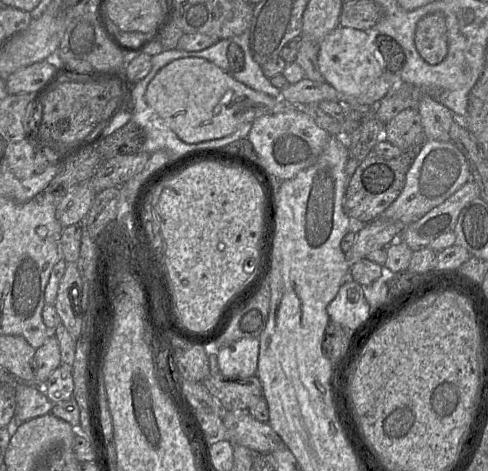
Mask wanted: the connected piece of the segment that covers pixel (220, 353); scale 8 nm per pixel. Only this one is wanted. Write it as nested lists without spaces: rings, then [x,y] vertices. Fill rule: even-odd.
[[[246,337],[228,346],[214,349],[220,373],[230,378],[256,375],[259,346],[259,338]]]

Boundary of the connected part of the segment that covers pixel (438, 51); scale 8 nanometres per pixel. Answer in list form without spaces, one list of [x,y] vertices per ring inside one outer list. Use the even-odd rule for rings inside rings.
[[[441,13],[428,14],[416,25],[415,47],[430,65],[442,62],[448,54],[445,17]]]

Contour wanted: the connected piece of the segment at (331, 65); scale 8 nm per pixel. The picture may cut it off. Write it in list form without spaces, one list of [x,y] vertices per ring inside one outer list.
[[[338,26],[318,45],[318,66],[327,83],[338,92],[357,96],[386,70],[375,45],[373,34],[354,28]]]

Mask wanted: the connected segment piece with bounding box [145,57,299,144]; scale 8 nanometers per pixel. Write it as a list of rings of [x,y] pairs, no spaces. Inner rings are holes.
[[[197,57],[179,58],[164,66],[149,83],[145,99],[176,135],[188,144],[223,138],[234,133],[243,123],[299,108],[282,97],[274,98],[255,91],[214,63]]]

